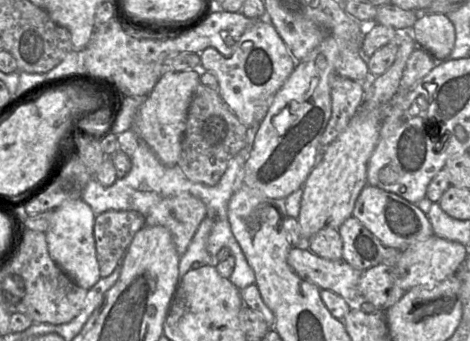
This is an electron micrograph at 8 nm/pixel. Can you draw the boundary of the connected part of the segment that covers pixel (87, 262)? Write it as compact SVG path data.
M82 199L67 200L53 210L45 233L51 258L77 285L86 290L101 279L94 238L96 216Z

